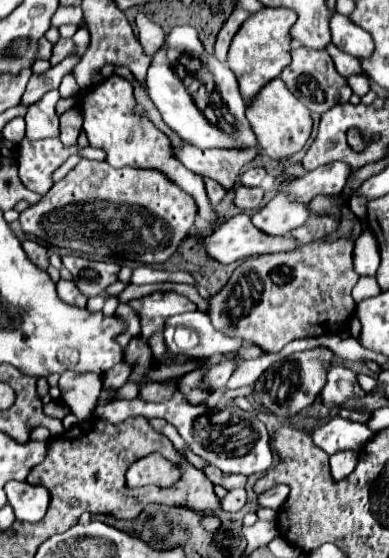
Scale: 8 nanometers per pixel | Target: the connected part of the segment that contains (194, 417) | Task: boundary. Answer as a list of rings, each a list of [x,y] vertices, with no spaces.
[[[174,391],[174,395],[168,401],[162,403],[150,403],[144,399],[120,399],[108,405],[100,405],[94,415],[108,419],[112,423],[122,423],[128,417],[136,417],[142,415],[146,419],[152,417],[160,417],[166,419],[168,423],[172,423],[180,437],[188,443],[188,447],[202,457],[204,461],[208,461],[212,467],[220,469],[222,473],[230,475],[256,475],[256,473],[266,473],[266,469],[270,469],[274,465],[274,453],[270,449],[270,433],[266,431],[264,423],[254,417],[254,413],[244,413],[242,409],[234,407],[234,405],[208,405],[208,403],[198,403],[198,405],[190,405],[182,391]]]

